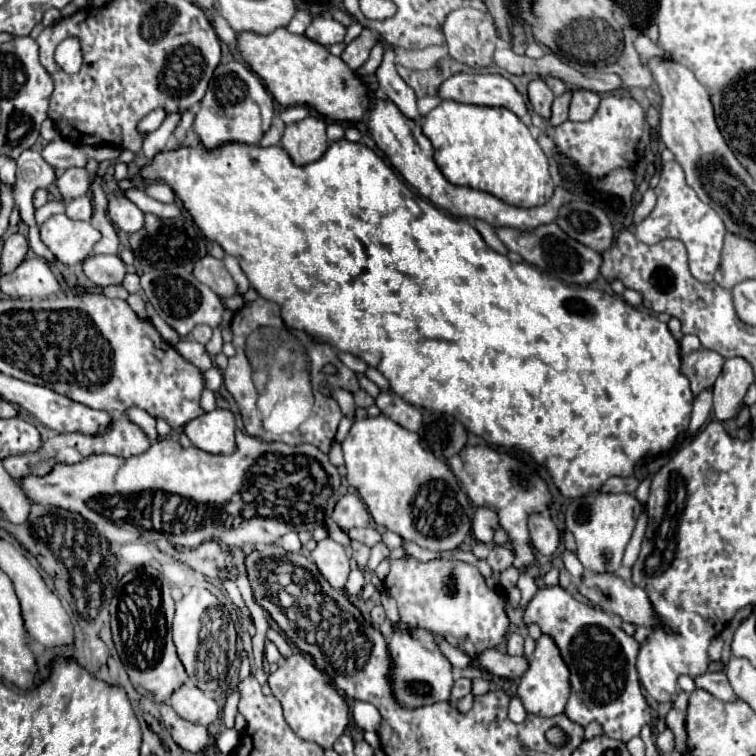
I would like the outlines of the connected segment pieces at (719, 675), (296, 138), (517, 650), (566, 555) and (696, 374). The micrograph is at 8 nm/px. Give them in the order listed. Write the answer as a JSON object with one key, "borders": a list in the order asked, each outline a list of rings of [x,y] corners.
{"borders":[[[[707,672],[703,676],[695,678],[697,688],[707,690],[709,694],[713,694],[715,698],[723,700],[723,702],[735,702],[739,700],[739,696],[735,696],[731,684],[727,682],[727,676],[723,672]]],[[[307,116],[301,122],[285,126],[281,146],[291,156],[293,164],[303,166],[319,160],[323,152],[329,148],[325,120]]],[[[509,634],[507,636],[507,652],[511,656],[521,656],[523,654],[523,636],[519,634]]],[[[563,550],[561,558],[563,558],[565,568],[571,572],[571,576],[573,576],[575,580],[579,580],[579,578],[585,574],[585,568],[583,568],[583,564],[577,560],[575,552],[571,552],[571,550]]],[[[695,350],[687,356],[683,356],[681,372],[691,380],[693,394],[699,394],[705,388],[711,388],[717,380],[725,358],[719,356],[713,350]]]]}

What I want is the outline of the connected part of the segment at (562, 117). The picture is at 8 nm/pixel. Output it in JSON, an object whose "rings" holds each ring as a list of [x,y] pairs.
{"rings":[[[567,90],[559,98],[555,98],[553,108],[551,108],[553,116],[549,120],[553,126],[557,126],[557,124],[561,124],[561,122],[565,122],[569,118],[569,104],[571,104],[571,90]]]}

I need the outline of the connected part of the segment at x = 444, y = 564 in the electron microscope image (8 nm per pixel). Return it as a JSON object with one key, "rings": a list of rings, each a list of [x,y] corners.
{"rings":[[[415,558],[391,560],[391,570],[385,578],[385,588],[395,598],[403,622],[443,636],[451,646],[459,648],[461,652],[465,652],[471,658],[475,658],[477,654],[481,654],[487,648],[495,648],[507,632],[509,620],[503,610],[505,598],[503,598],[503,594],[497,594],[487,588],[481,572],[473,564],[465,564],[459,560],[445,560],[445,558],[433,560],[433,562],[419,562]]]}

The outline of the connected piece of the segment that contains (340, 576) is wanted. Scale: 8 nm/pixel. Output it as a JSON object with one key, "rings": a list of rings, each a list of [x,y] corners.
{"rings":[[[331,538],[317,542],[317,548],[311,552],[311,560],[317,564],[323,578],[337,590],[343,590],[349,576],[349,558],[341,544]]]}

